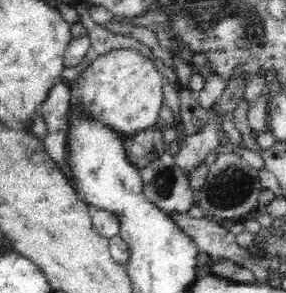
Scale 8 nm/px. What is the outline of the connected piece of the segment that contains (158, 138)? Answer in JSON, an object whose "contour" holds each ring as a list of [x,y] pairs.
{"contour":[[[147,128],[125,138],[123,143],[127,161],[140,170],[155,158],[165,153],[167,146],[163,143],[162,129]]]}

